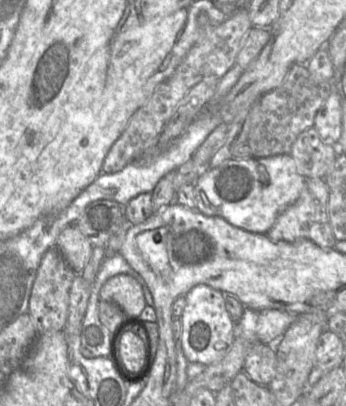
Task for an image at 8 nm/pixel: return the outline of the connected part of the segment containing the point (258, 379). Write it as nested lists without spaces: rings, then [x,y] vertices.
[[[254,344],[245,357],[243,372],[256,384],[267,386],[276,373],[274,345]]]

